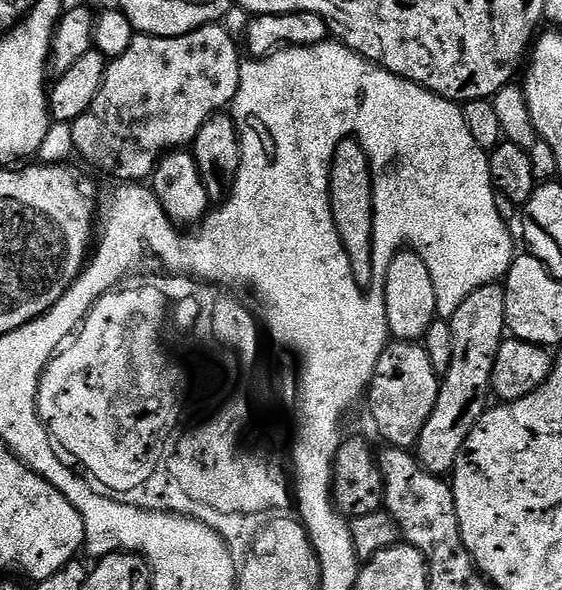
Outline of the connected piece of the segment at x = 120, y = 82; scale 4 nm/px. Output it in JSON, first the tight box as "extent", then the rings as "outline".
{"extent":[70,25,242,183],"outline":[[[213,25],[211,27],[203,27],[194,33],[186,33],[186,37],[150,37],[139,33],[133,34],[130,45],[122,52],[115,56],[104,68],[104,79],[100,83],[98,93],[94,97],[94,101],[90,105],[90,109],[86,109],[86,113],[82,113],[82,117],[75,119],[70,124],[72,129],[72,145],[75,154],[81,155],[86,162],[92,167],[97,167],[100,171],[105,171],[110,178],[116,179],[120,183],[140,183],[147,180],[154,168],[156,162],[169,151],[187,148],[198,137],[198,129],[202,129],[202,125],[210,118],[211,115],[223,112],[225,108],[231,104],[238,93],[238,85],[240,84],[240,64],[242,62],[241,48],[236,48],[236,43],[232,40],[230,32],[224,28],[224,25]]]}

